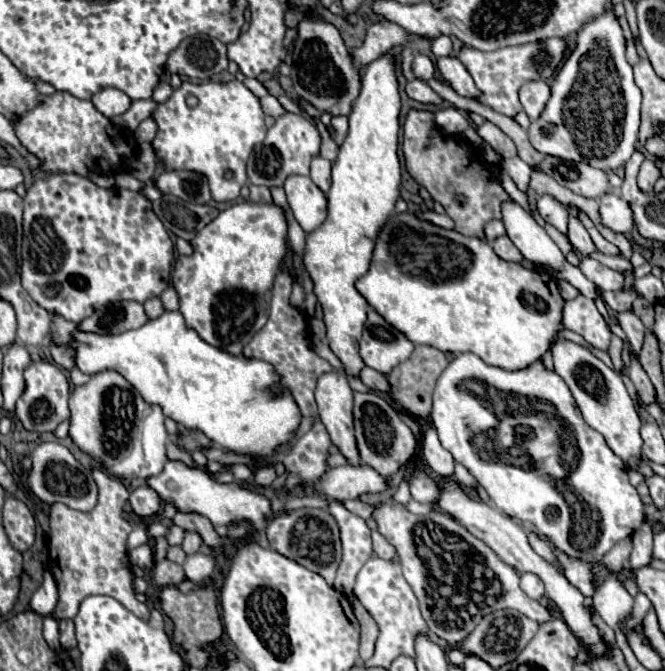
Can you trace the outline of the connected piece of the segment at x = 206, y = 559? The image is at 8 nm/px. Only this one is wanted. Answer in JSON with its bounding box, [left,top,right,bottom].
[183,552,215,582]

